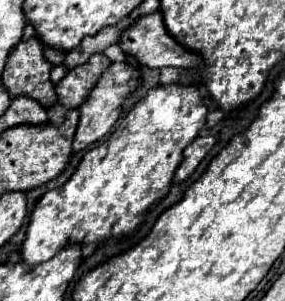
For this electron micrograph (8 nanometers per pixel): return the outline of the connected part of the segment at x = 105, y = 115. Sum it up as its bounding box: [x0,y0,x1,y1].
[72,62,138,152]

